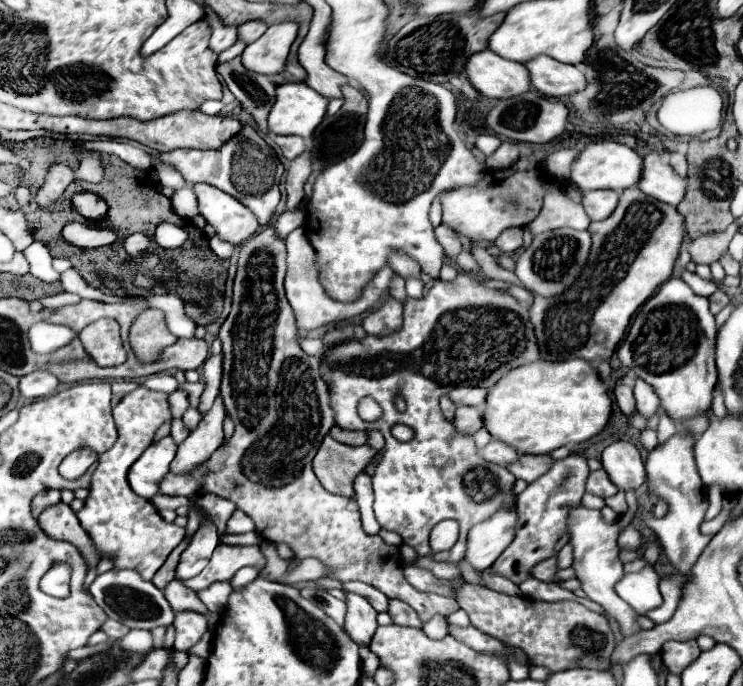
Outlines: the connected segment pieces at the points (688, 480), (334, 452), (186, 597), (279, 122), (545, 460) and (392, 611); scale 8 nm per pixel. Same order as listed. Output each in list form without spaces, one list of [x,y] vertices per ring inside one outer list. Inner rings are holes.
[[[678,430],[672,438],[668,438],[664,444],[656,446],[650,450],[646,458],[646,472],[648,472],[648,488],[654,492],[656,498],[662,498],[668,502],[670,510],[664,518],[656,518],[654,514],[642,514],[640,520],[656,534],[664,554],[668,556],[670,564],[674,566],[674,572],[660,582],[660,592],[664,596],[664,604],[660,608],[654,608],[646,612],[646,616],[654,624],[664,624],[672,618],[672,614],[678,608],[678,602],[682,598],[684,586],[692,580],[692,566],[700,558],[702,550],[708,546],[712,536],[704,536],[700,532],[700,524],[704,520],[706,512],[706,500],[702,494],[702,482],[700,476],[696,474],[696,464],[694,464],[694,436],[686,434],[684,430]],[[682,562],[682,564],[678,564]]]
[[[326,436],[318,454],[314,456],[314,472],[320,484],[332,494],[354,494],[354,478],[360,474],[376,452],[370,446],[346,446]]]
[[[172,580],[162,592],[164,592],[164,596],[166,596],[166,600],[174,612],[198,612],[198,614],[208,616],[208,610],[198,600],[196,592],[188,590],[186,586],[180,586],[178,580]]]
[[[304,82],[276,86],[276,102],[268,116],[270,132],[310,138],[316,126],[324,120],[328,102],[326,96]]]
[[[520,454],[518,460],[506,464],[506,468],[516,478],[522,478],[526,482],[534,482],[536,478],[540,478],[550,468],[550,464],[552,464],[550,456],[526,456],[526,454]]]
[[[390,600],[388,614],[390,614],[392,622],[398,624],[398,626],[412,626],[412,628],[418,628],[418,630],[422,628],[422,620],[414,614],[414,610],[408,604],[404,604],[400,600]]]

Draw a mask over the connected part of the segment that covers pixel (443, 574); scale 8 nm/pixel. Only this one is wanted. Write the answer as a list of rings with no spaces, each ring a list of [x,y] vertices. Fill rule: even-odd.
[[[428,556],[418,558],[414,564],[418,564],[418,566],[422,566],[422,568],[432,570],[438,578],[446,578],[446,580],[462,578],[462,574],[460,574],[460,570],[458,570],[458,566],[456,566],[456,564],[448,564],[448,562],[434,562],[434,560],[432,560],[432,558],[428,558]]]

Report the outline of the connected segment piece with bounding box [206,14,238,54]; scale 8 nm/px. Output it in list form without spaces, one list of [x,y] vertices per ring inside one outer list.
[[[206,14],[206,20],[210,22],[210,28],[212,28],[210,50],[214,50],[216,54],[224,52],[226,48],[230,48],[238,40],[236,26],[224,26],[216,14]]]

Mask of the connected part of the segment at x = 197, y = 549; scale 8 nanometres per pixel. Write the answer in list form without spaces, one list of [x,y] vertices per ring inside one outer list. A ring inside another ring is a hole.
[[[204,516],[198,532],[194,534],[194,538],[186,546],[186,550],[180,554],[180,560],[176,566],[176,578],[184,580],[184,578],[192,578],[196,574],[200,574],[200,570],[204,570],[204,566],[208,564],[208,558],[212,556],[212,552],[218,544],[220,544],[220,540],[218,540],[216,526],[212,522],[208,522]]]

